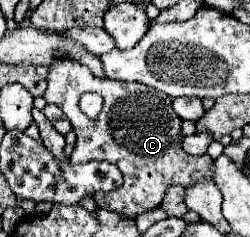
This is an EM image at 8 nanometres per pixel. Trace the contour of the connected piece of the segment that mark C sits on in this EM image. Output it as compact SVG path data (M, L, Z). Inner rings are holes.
M55 61L47 73L49 87L45 91L45 101L57 105L65 117L71 121L71 127L77 135L75 149L69 157L71 163L87 163L93 159L109 161L119 167L125 177L125 183L109 193L95 193L93 199L97 207L115 211L121 217L135 219L141 213L147 213L163 201L165 189L169 185L193 185L199 177L211 179L213 159L209 155L193 157L187 155L181 147L181 119L175 115L171 107L171 97L151 89L143 83L121 83L113 79L97 79L83 65L75 65L73 61ZM87 91L99 93L103 97L103 111L95 121L91 121L79 109L79 97Z

